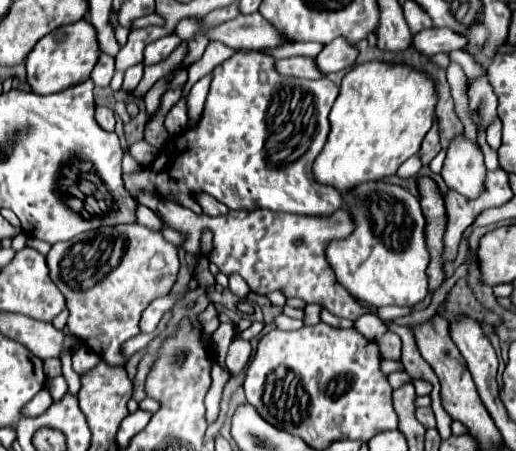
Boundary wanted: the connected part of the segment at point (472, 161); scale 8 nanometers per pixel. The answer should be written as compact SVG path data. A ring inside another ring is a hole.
M464 134L452 138L442 168L442 178L446 186L458 190L466 198L480 196L480 190L484 190L486 166L482 160L482 152Z

